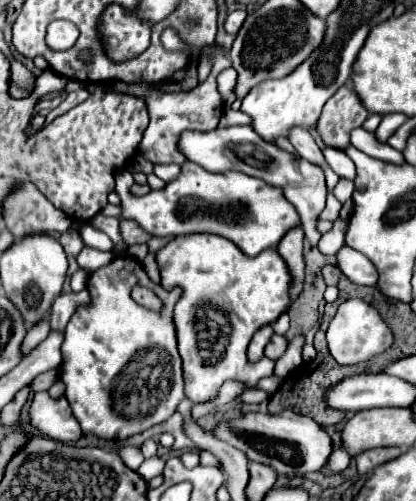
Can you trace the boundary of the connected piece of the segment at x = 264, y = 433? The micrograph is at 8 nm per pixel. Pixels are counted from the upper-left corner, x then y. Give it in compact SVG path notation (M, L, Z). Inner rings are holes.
M283 410L281 414L245 414L231 422L223 422L215 432L217 438L223 438L237 450L245 452L245 456L253 462L267 464L279 474L297 476L321 470L331 452L333 442L323 426L319 426L313 418L303 414L295 414L293 410Z

